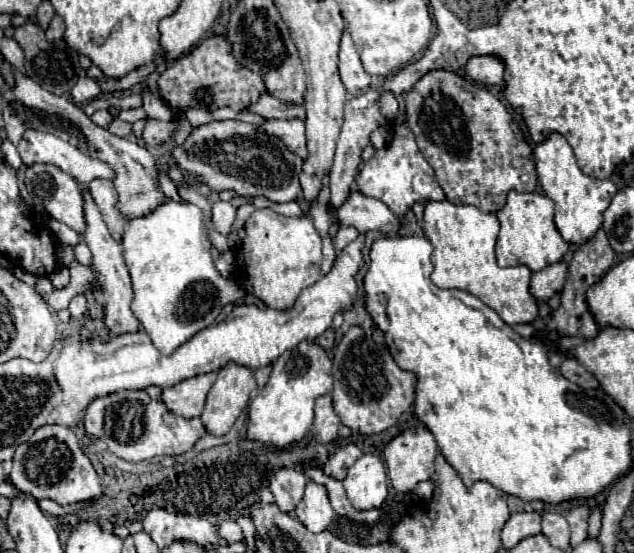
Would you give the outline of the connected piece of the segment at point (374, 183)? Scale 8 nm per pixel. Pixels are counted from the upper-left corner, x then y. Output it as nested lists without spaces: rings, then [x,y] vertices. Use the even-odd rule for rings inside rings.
[[[396,121],[392,125],[392,131],[394,135],[390,145],[384,151],[376,151],[374,157],[364,163],[358,177],[360,193],[384,201],[396,215],[404,215],[416,201],[426,203],[428,199],[444,199],[444,191],[440,189],[432,167],[422,157],[406,121]]]

